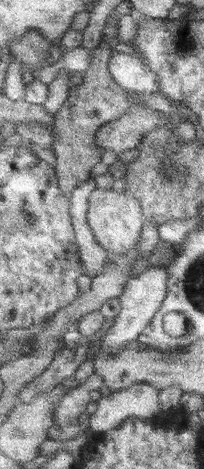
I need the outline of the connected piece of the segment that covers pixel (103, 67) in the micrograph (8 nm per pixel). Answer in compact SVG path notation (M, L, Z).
M110 17L106 20L90 68L84 73L83 83L69 91L68 105L56 116L55 131L52 132L55 143L52 150L57 159L55 166L62 192L68 194L68 197L77 186L91 179L92 168L102 160L104 150L96 141L99 128L118 120L132 107L127 92L112 77L109 69L116 58L112 46L117 40L118 19Z

